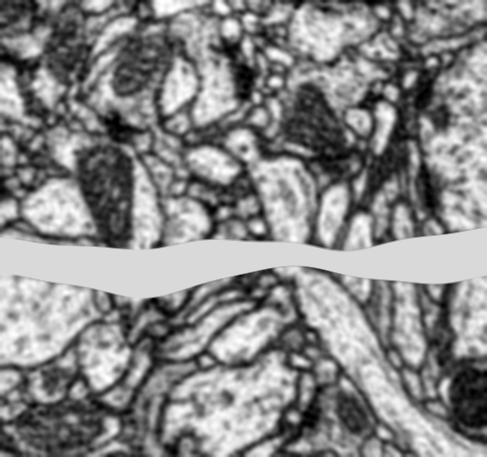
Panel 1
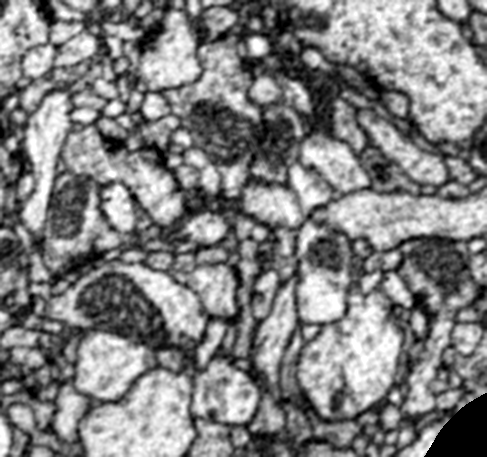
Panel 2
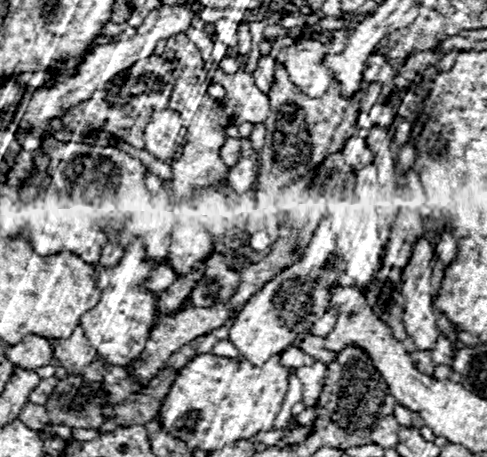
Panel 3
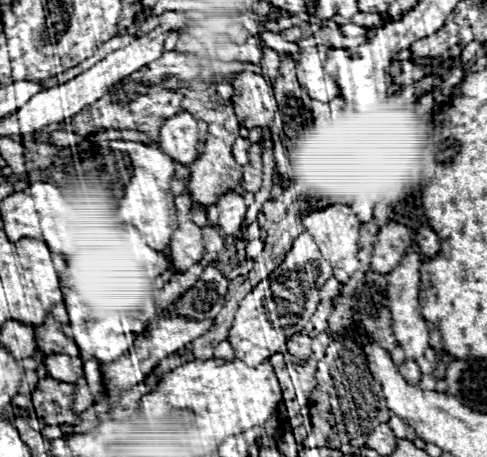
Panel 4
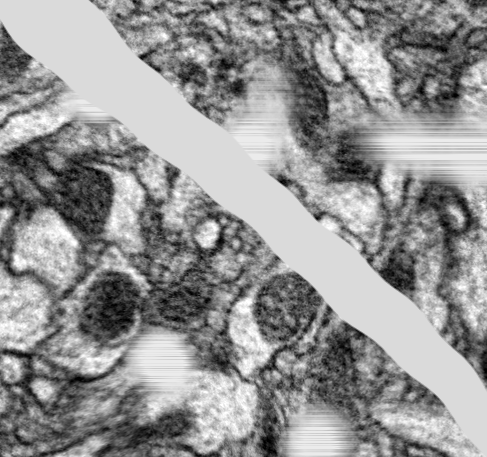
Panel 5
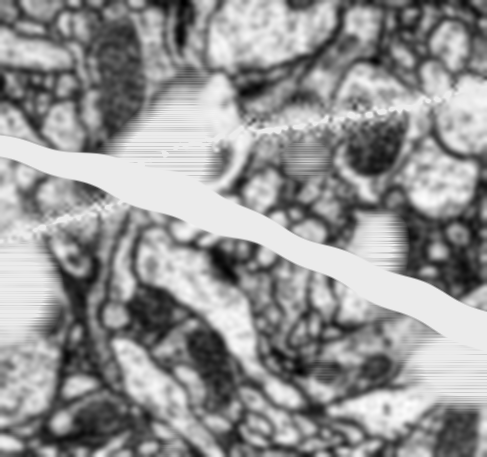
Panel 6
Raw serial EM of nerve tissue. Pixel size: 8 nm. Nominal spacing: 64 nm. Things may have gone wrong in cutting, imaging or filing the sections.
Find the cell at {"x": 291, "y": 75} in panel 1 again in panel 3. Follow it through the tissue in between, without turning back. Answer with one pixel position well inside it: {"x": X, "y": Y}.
{"x": 300, "y": 131}

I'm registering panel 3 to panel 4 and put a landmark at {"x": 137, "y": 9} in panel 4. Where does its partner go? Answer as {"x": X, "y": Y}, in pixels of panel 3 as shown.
{"x": 129, "y": 6}

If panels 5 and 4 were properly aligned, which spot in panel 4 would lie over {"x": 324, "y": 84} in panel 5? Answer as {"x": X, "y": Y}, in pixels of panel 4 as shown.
{"x": 312, "y": 104}

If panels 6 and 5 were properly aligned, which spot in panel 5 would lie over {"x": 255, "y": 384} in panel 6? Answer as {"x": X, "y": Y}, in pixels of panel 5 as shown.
{"x": 264, "y": 58}

